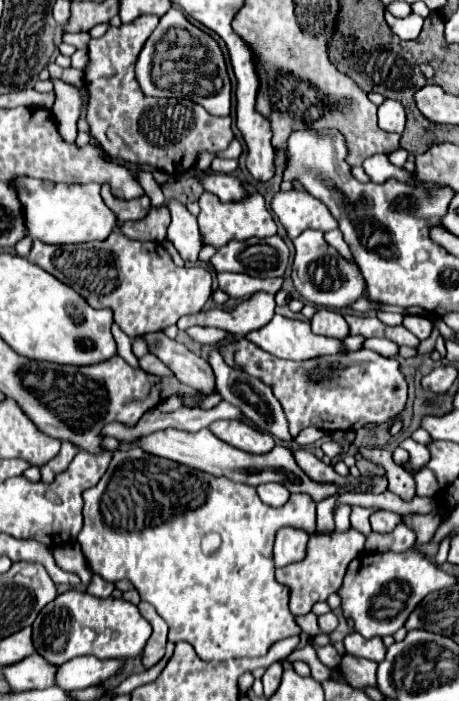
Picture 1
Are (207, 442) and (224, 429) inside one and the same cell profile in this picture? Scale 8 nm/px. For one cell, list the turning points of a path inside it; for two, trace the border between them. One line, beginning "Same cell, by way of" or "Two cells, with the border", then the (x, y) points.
Two cells, with the border (209, 428), (220, 440), (252, 454), (267, 454), (277, 446), (278, 442)

